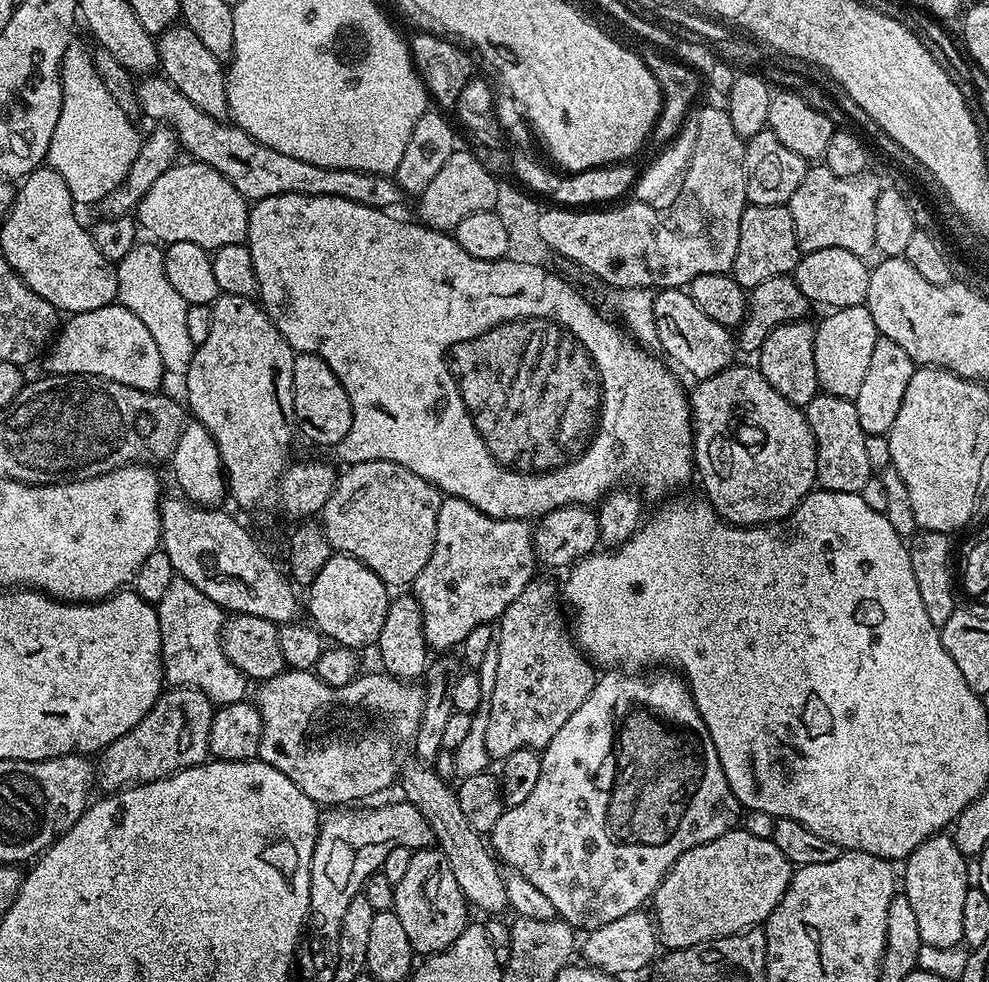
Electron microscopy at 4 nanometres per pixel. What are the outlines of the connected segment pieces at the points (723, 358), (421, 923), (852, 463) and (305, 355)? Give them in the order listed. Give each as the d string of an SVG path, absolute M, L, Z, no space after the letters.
M661 288L655 293L654 326L658 330L659 351L681 373L689 372L694 378L693 381L710 378L737 363L738 344L733 333L714 322L710 314L702 314L694 298L690 298L690 294L684 288Z
M435 847L413 851L406 875L403 876L402 882L398 882L394 887L396 893L392 908L398 914L398 919L406 930L406 938L410 938L413 953L419 954L421 957L427 958L433 956L435 952L449 948L454 942L454 938L458 938L458 934L462 934L462 930L470 923L470 916L468 916L470 905L465 900L462 890L458 890L458 882L450 870L450 862L446 862L444 853Z
M820 392L808 404L803 405L803 414L814 434L817 454L816 484L825 492L860 492L866 482L874 479L874 470L870 466L870 454L866 454L866 434L862 422L858 422L858 410L855 400L838 398L829 392Z
M298 352L294 358L294 382L292 383L292 397L294 398L294 424L308 440L316 444L328 444L334 446L346 438L346 434L352 425L352 407L350 398L338 382L334 370L309 352Z

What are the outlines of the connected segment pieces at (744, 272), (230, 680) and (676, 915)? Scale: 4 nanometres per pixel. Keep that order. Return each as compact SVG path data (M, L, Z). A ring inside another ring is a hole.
M748 204L742 214L742 222L738 226L738 250L734 254L730 275L732 279L739 282L741 288L751 290L754 286L762 286L762 282L767 282L770 278L792 274L801 255L794 230L794 218L790 218L790 210L785 205L758 206L757 204Z
M177 576L172 580L155 607L159 620L165 683L169 687L202 689L218 706L245 699L247 677L230 662L221 644L226 619L225 609L218 607L193 583Z
M743 826L686 850L662 878L650 901L659 943L668 950L689 948L763 925L774 906L782 902L793 871L794 865L771 838L755 836Z

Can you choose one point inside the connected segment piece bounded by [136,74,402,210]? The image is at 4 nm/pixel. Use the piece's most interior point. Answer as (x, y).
(257, 172)

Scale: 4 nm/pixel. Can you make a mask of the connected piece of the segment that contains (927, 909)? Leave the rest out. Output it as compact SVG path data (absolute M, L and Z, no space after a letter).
M937 834L923 840L903 861L902 895L910 902L916 915L921 944L954 947L963 941L962 909L970 887L968 864L969 861L958 850L958 846L954 846L948 834Z

